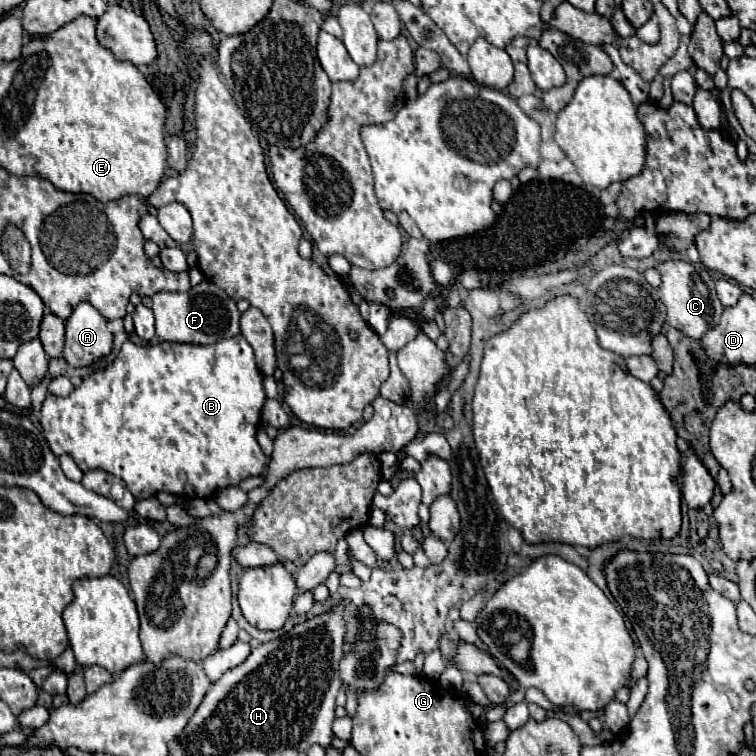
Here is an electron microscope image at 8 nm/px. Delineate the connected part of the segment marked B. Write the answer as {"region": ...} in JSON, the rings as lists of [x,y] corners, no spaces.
{"region":[[[240,334],[234,336],[234,338],[226,338],[222,342],[210,344],[210,346],[174,344],[174,342],[160,342],[156,346],[136,346],[134,342],[128,340],[128,342],[124,342],[122,350],[118,352],[116,360],[110,366],[86,376],[82,386],[74,388],[74,392],[68,398],[60,398],[60,396],[50,394],[44,402],[44,406],[42,406],[40,424],[44,426],[46,440],[48,440],[52,452],[56,456],[68,452],[68,454],[74,456],[74,460],[76,460],[76,464],[80,466],[82,472],[90,470],[90,468],[100,468],[100,470],[106,470],[106,472],[122,478],[136,500],[150,498],[156,492],[168,492],[168,494],[186,496],[186,498],[212,498],[218,490],[222,490],[226,486],[238,486],[244,474],[248,478],[248,476],[260,476],[264,472],[266,456],[256,442],[260,412],[262,412],[262,406],[264,406],[264,400],[266,400],[262,380],[264,380],[264,376],[254,362],[254,350]]]}

